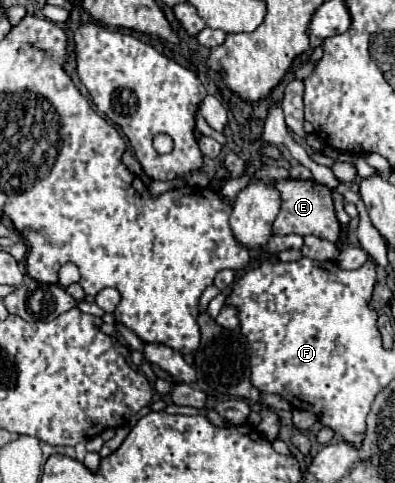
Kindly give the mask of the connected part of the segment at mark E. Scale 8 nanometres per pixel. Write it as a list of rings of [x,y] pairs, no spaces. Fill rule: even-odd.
[[[277,180],[273,186],[281,192],[281,212],[277,220],[273,222],[273,234],[299,234],[299,236],[319,236],[331,242],[339,240],[341,226],[335,218],[335,208],[333,208],[333,198],[331,190],[323,184],[317,184],[313,180]]]

